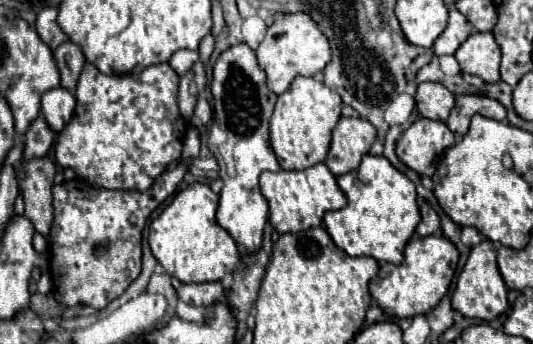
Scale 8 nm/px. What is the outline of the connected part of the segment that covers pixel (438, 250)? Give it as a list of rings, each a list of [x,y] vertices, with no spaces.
[[[431,234],[425,238],[413,236],[409,246],[405,246],[405,260],[401,264],[383,264],[379,274],[371,280],[369,292],[377,306],[393,316],[393,318],[413,318],[419,314],[427,314],[437,306],[437,302],[447,294],[449,284],[453,280],[457,268],[459,252],[441,234]]]

